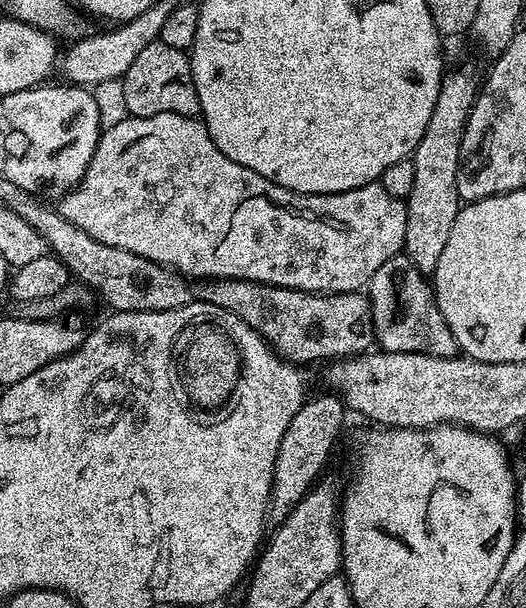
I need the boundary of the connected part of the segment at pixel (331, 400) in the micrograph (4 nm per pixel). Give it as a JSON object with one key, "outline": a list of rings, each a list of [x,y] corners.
{"outline":[[[325,391],[322,397],[310,396],[297,414],[287,423],[287,431],[283,431],[283,443],[279,443],[279,451],[275,455],[275,471],[273,472],[273,490],[269,496],[268,520],[280,523],[299,503],[303,495],[318,482],[325,464],[329,461],[329,452],[341,433],[341,424],[345,421],[347,410],[340,396]]]}

